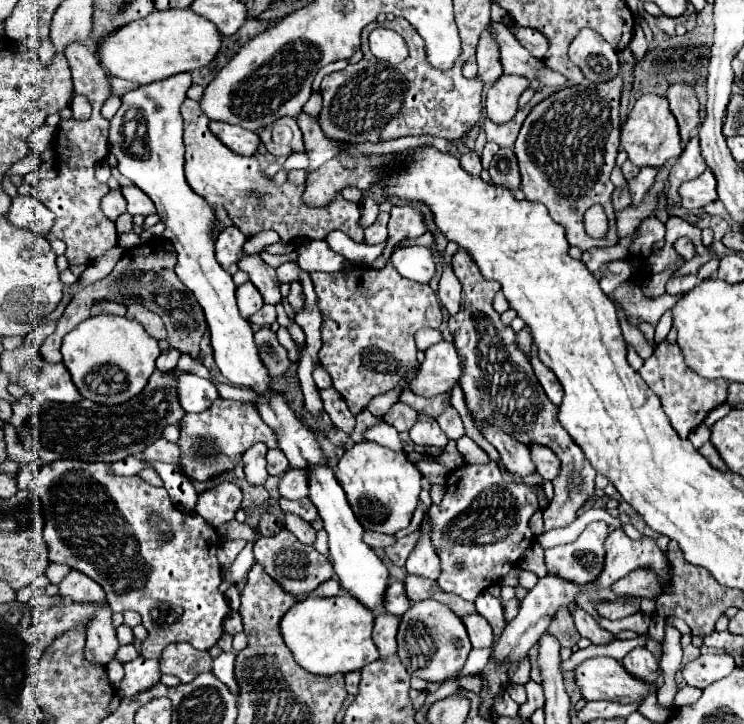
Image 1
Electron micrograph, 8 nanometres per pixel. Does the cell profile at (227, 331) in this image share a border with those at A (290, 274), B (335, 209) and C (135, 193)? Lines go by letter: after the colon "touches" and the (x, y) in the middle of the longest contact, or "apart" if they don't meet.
A: apart
B: touches (184, 159)
C: touches (148, 196)

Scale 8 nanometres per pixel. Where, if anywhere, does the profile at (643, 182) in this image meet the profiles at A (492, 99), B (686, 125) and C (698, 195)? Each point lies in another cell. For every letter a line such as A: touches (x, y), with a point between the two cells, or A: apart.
A: apart
B: apart
C: apart

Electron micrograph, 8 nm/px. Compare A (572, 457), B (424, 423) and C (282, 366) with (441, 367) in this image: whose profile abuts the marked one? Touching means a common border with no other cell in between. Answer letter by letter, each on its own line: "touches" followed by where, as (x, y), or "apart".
A: touches (460, 360)
B: apart
C: apart

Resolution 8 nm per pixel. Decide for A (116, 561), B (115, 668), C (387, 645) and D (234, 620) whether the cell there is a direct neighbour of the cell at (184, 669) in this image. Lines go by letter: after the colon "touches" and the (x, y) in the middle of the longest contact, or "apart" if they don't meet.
A: touches (181, 642)
B: apart
C: apart
D: apart

